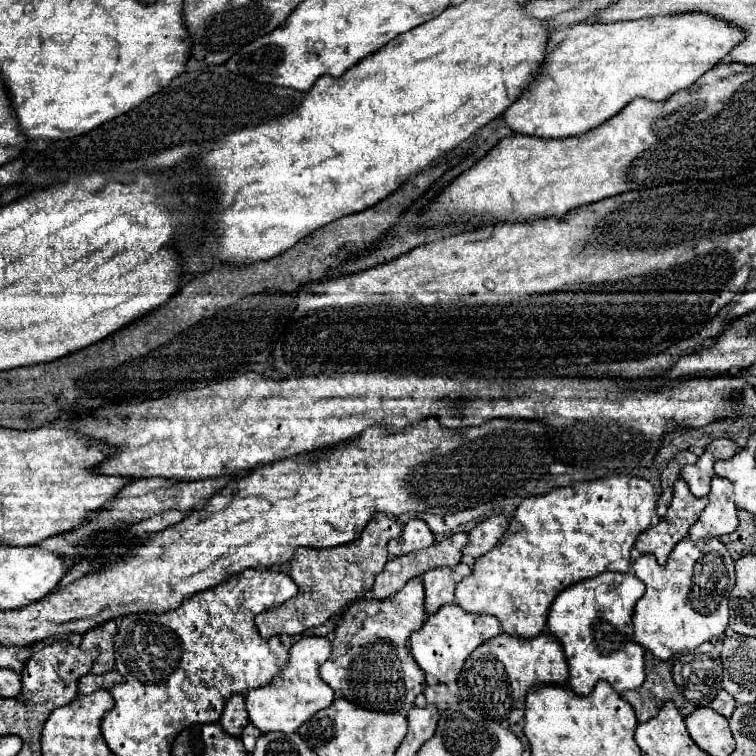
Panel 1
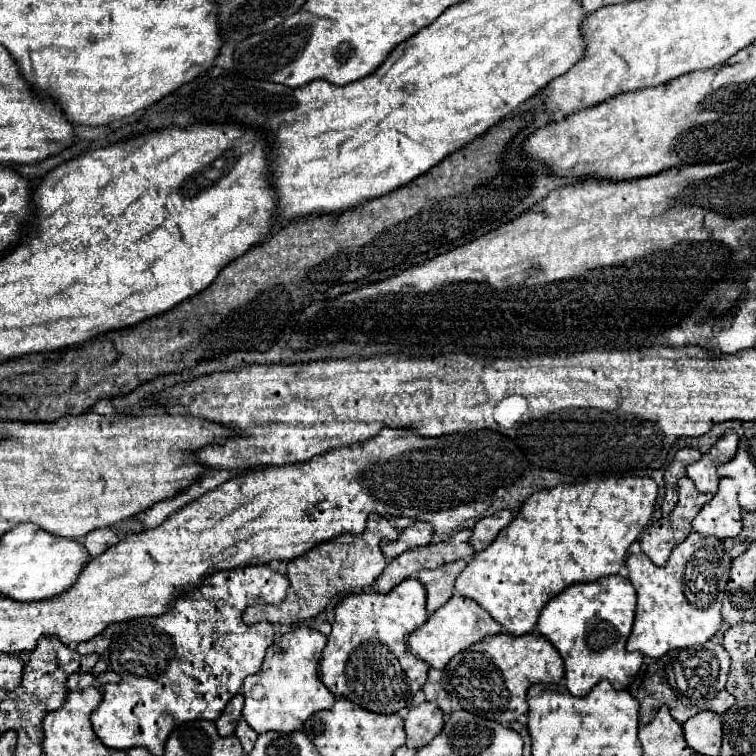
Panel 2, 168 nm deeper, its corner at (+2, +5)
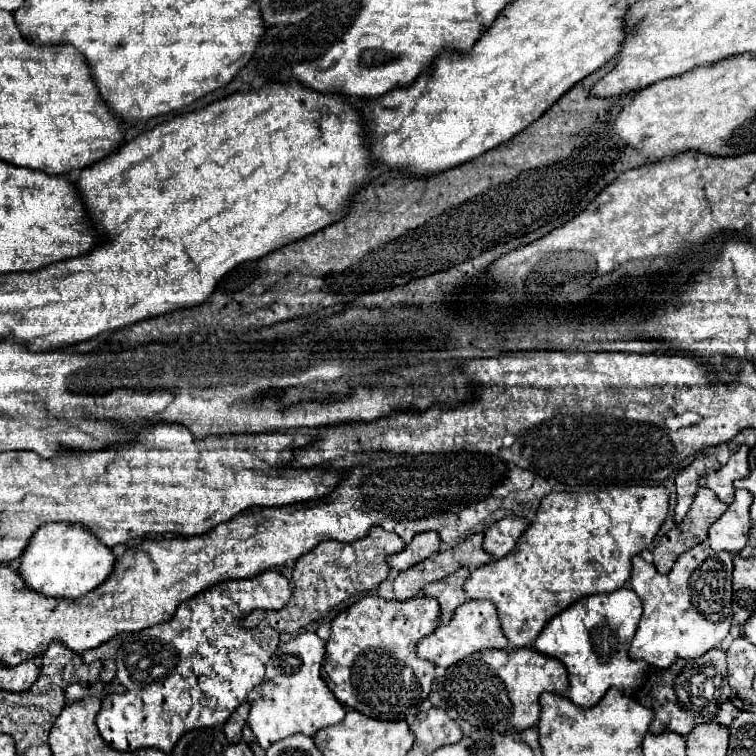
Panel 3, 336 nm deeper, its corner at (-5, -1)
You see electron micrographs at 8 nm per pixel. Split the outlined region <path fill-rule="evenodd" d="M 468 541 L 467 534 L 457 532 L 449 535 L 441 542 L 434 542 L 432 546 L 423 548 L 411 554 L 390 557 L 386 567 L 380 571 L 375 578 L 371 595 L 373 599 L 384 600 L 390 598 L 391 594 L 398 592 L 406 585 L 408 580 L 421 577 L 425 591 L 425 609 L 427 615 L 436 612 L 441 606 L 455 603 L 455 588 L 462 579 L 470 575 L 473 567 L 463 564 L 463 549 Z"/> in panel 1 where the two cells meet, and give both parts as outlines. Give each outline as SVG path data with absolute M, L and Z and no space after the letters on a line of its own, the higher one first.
M457 532L457 534L449 535L444 538L441 542L434 542L432 546L423 548L411 554L404 554L403 556L390 557L386 567L383 571L380 571L375 578L371 595L373 599L384 600L390 598L391 594L398 592L401 588L406 585L408 580L412 578L422 577L425 572L433 568L439 567L454 567L459 564L463 557L463 549L468 541L467 534Z
M459 562L454 567L433 568L423 574L421 581L427 615L436 612L441 606L455 603L456 585L470 575L472 569L472 566Z

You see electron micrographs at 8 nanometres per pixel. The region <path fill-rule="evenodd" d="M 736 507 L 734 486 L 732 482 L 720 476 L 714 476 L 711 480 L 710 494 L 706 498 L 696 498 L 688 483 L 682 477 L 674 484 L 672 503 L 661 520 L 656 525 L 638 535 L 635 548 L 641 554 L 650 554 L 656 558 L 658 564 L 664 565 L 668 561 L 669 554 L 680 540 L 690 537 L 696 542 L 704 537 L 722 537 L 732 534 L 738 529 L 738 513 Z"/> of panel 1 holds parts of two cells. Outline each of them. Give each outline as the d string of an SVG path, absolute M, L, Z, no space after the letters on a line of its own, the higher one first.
M720 476L711 480L708 503L698 520L689 528L690 540L696 542L704 537L722 537L738 529L738 511L732 482Z
M682 477L674 484L673 487L673 499L672 503L668 507L668 510L661 520L656 525L651 525L651 528L645 530L644 533L638 535L638 539L635 543L635 548L641 552L641 554L650 554L656 558L658 564L664 565L668 561L669 554L680 540L689 537L689 528L696 523L701 512L706 508L708 498L696 498L688 483L685 482Z

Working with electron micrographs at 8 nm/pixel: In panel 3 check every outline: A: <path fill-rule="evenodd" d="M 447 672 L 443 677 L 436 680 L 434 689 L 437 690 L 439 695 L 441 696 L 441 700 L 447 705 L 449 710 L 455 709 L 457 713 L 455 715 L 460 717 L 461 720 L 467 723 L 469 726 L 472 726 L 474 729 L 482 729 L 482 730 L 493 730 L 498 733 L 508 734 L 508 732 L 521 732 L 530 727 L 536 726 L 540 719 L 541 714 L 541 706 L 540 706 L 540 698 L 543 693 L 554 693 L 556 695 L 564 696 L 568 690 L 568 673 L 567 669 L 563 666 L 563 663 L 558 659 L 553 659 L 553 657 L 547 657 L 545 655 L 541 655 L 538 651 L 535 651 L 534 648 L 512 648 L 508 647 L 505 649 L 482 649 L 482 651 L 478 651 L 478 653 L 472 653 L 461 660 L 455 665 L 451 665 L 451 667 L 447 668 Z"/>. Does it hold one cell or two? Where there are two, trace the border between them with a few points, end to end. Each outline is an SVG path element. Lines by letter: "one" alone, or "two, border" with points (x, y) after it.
A: one

